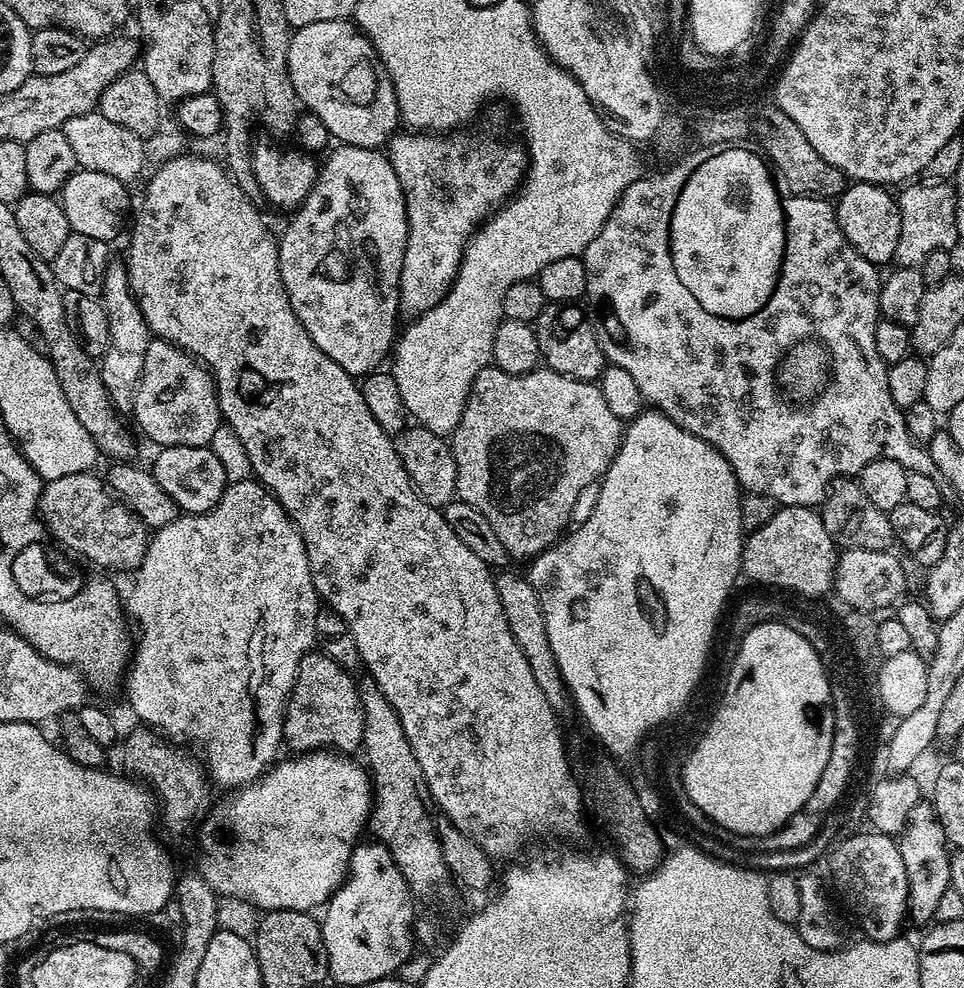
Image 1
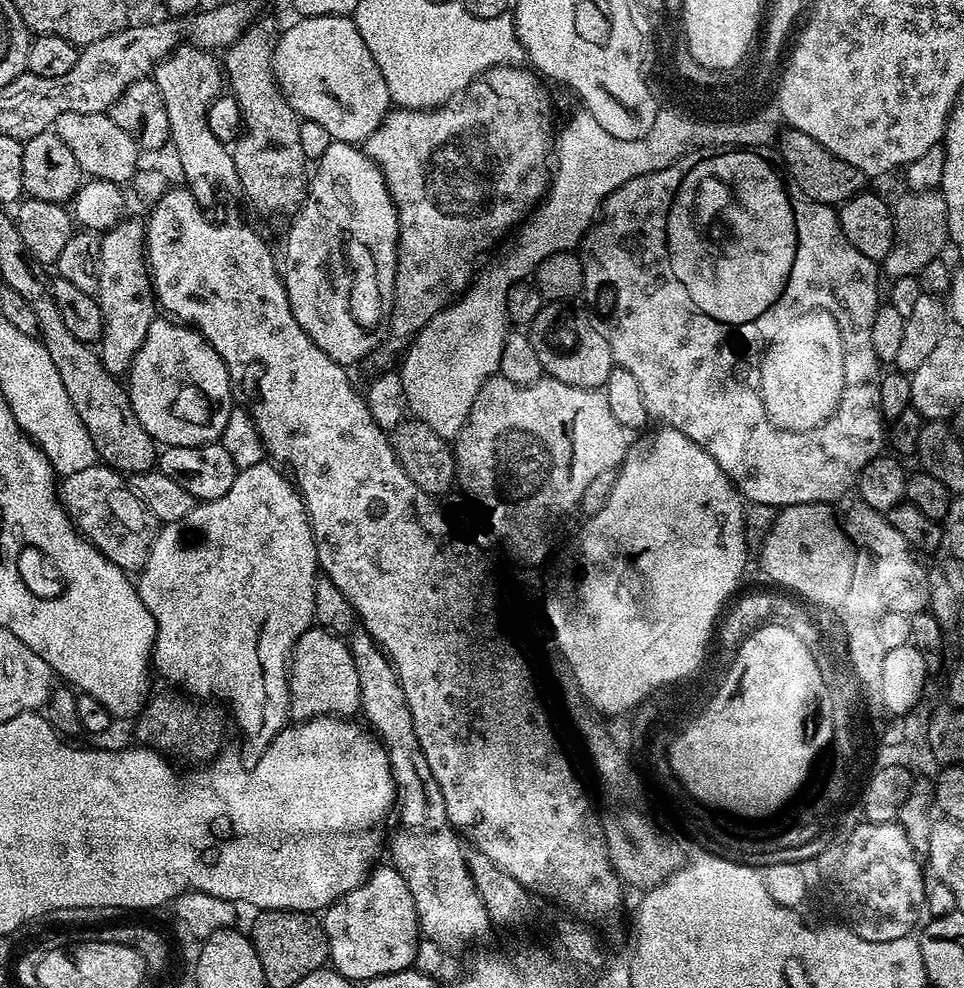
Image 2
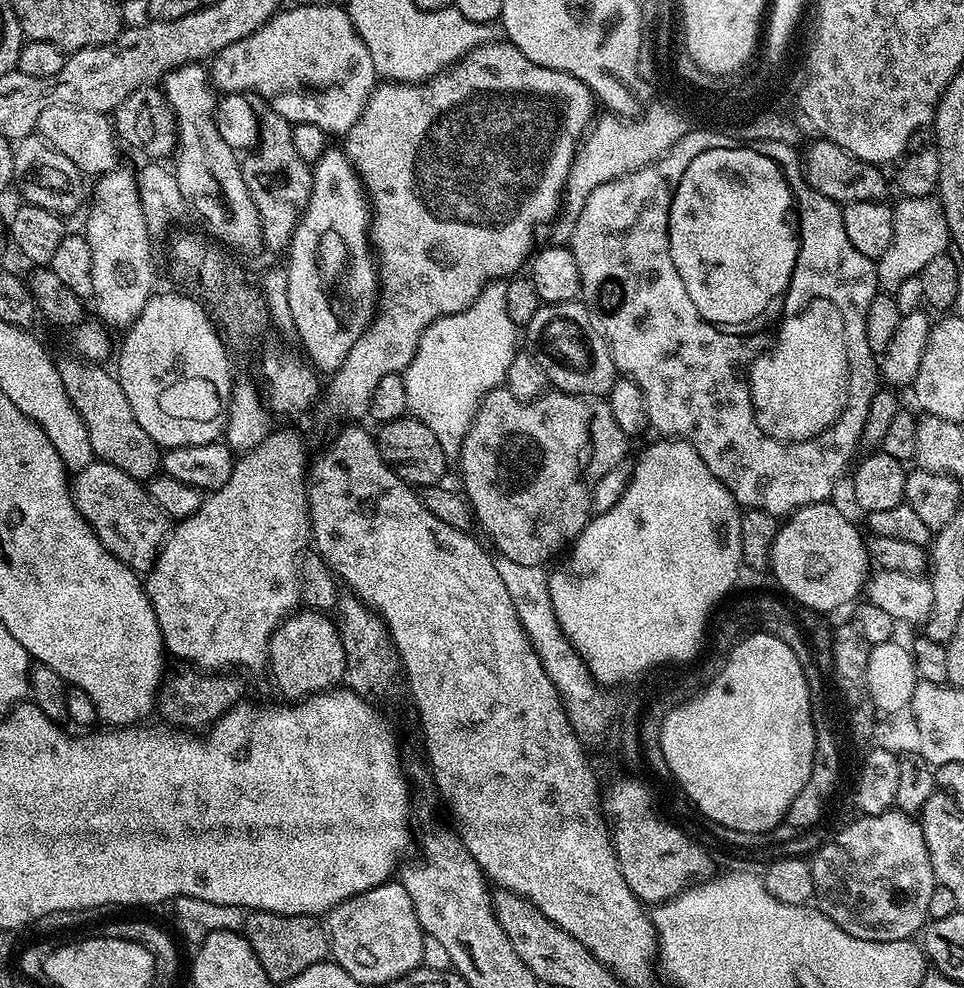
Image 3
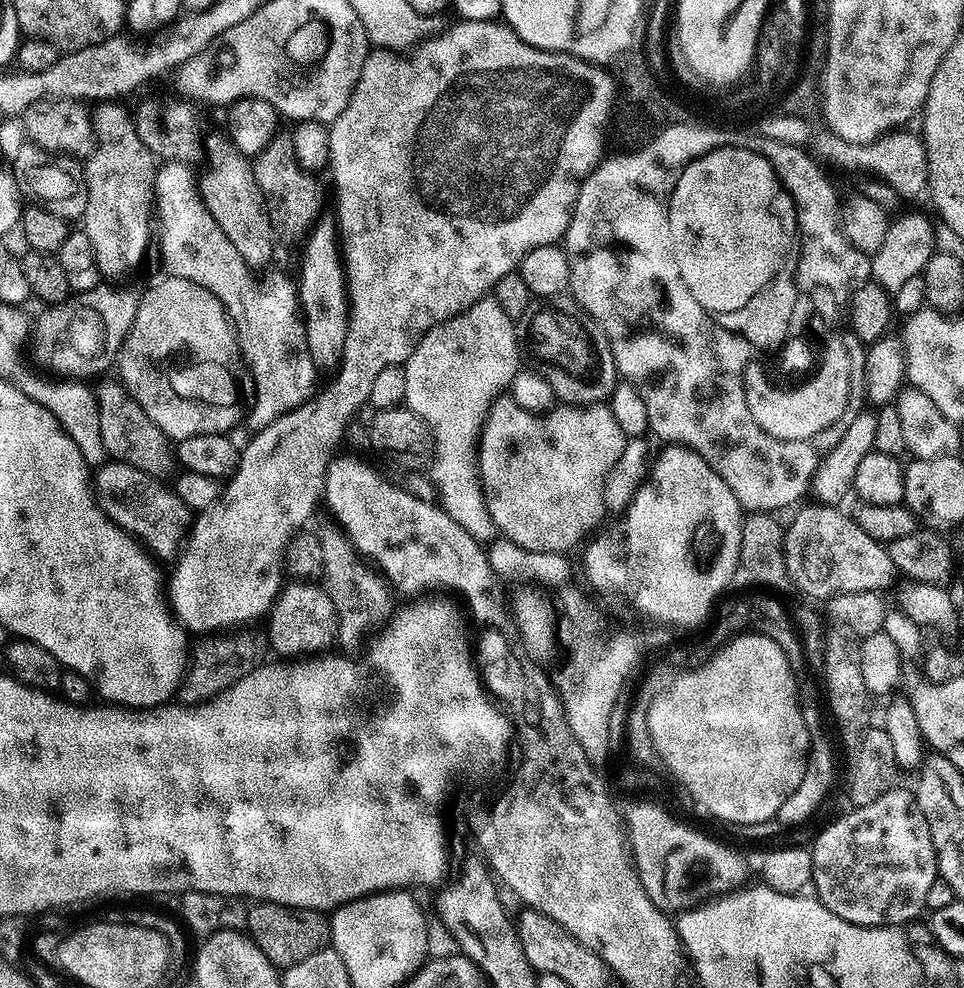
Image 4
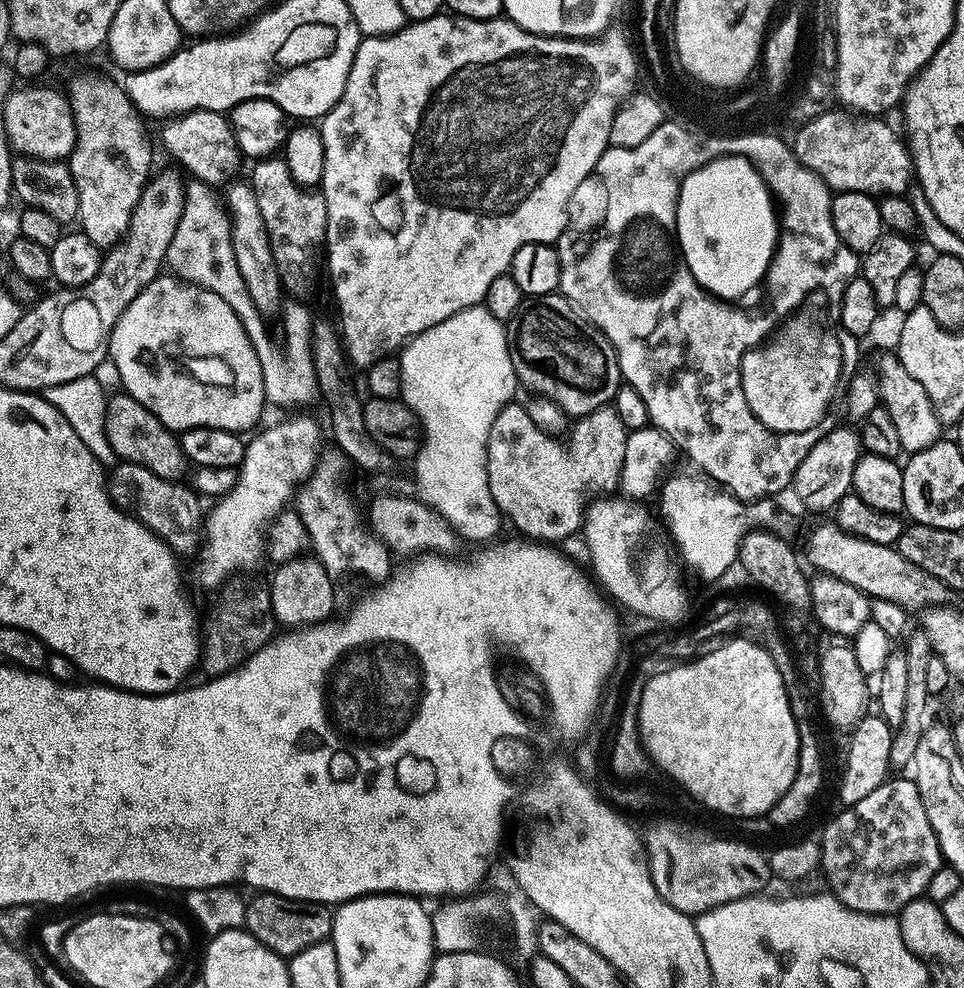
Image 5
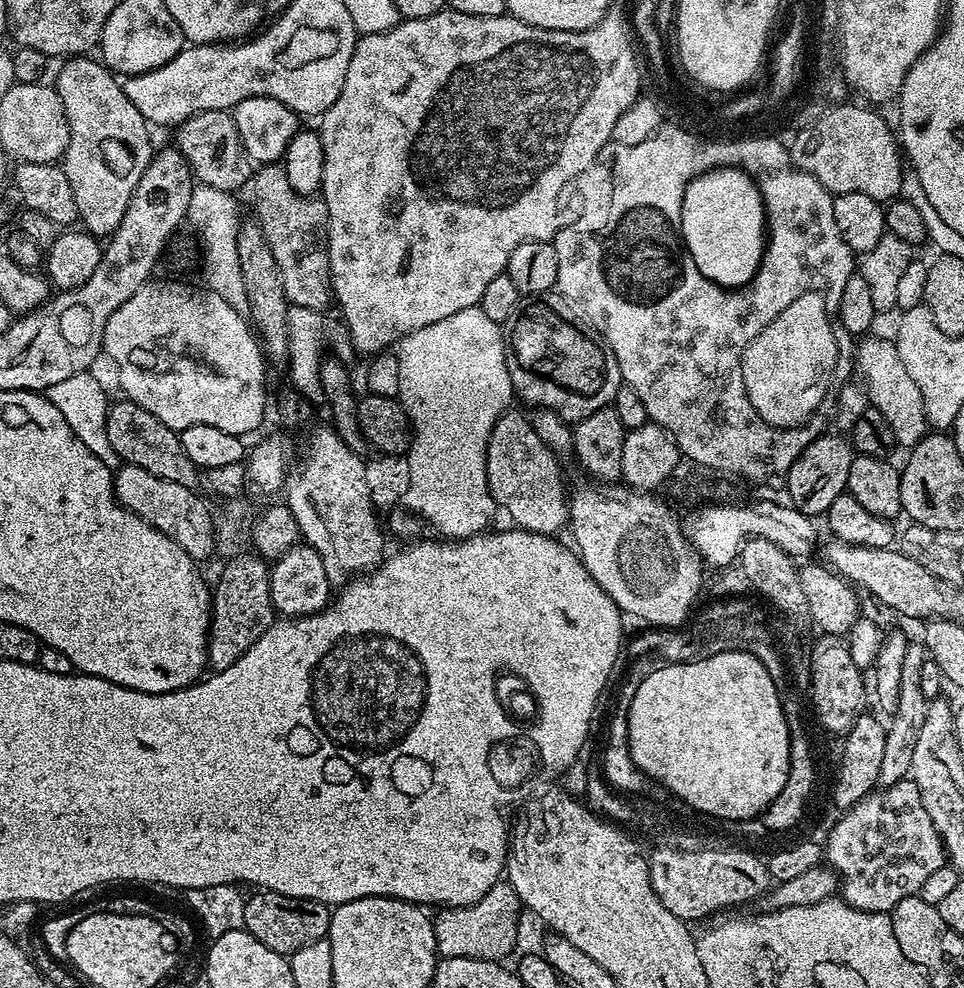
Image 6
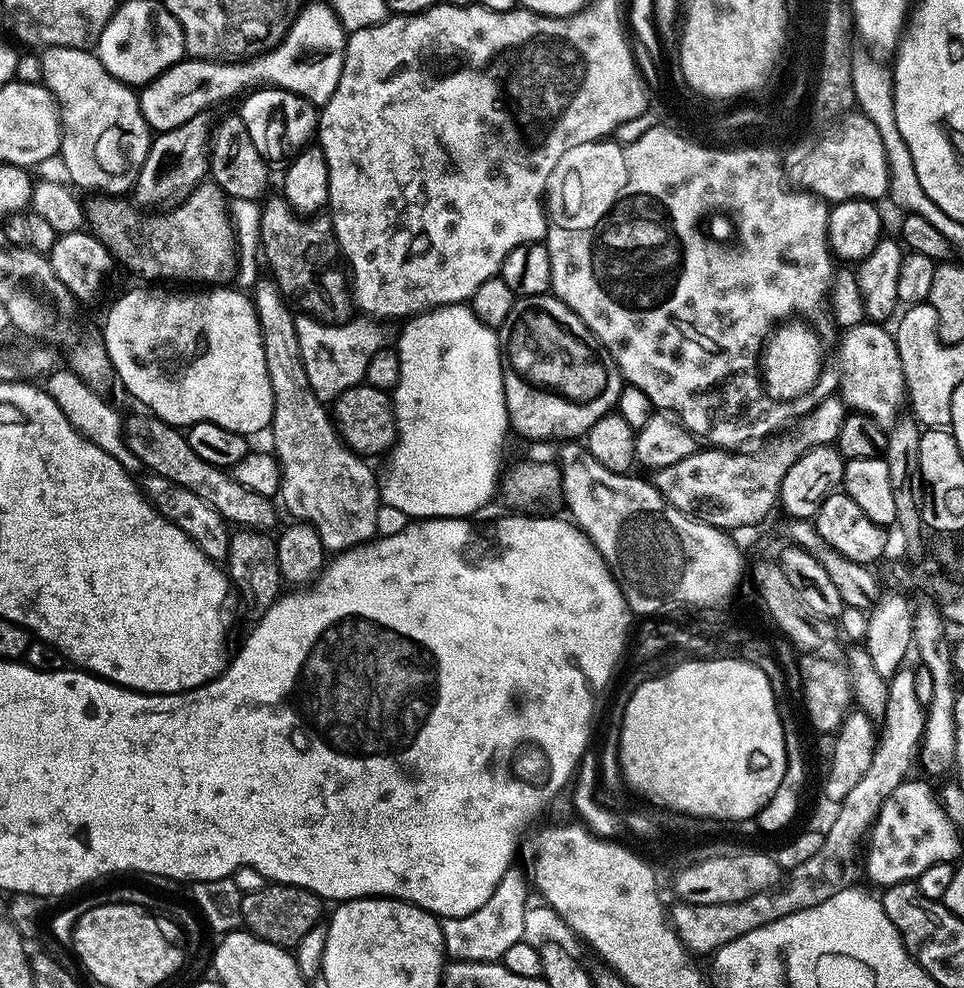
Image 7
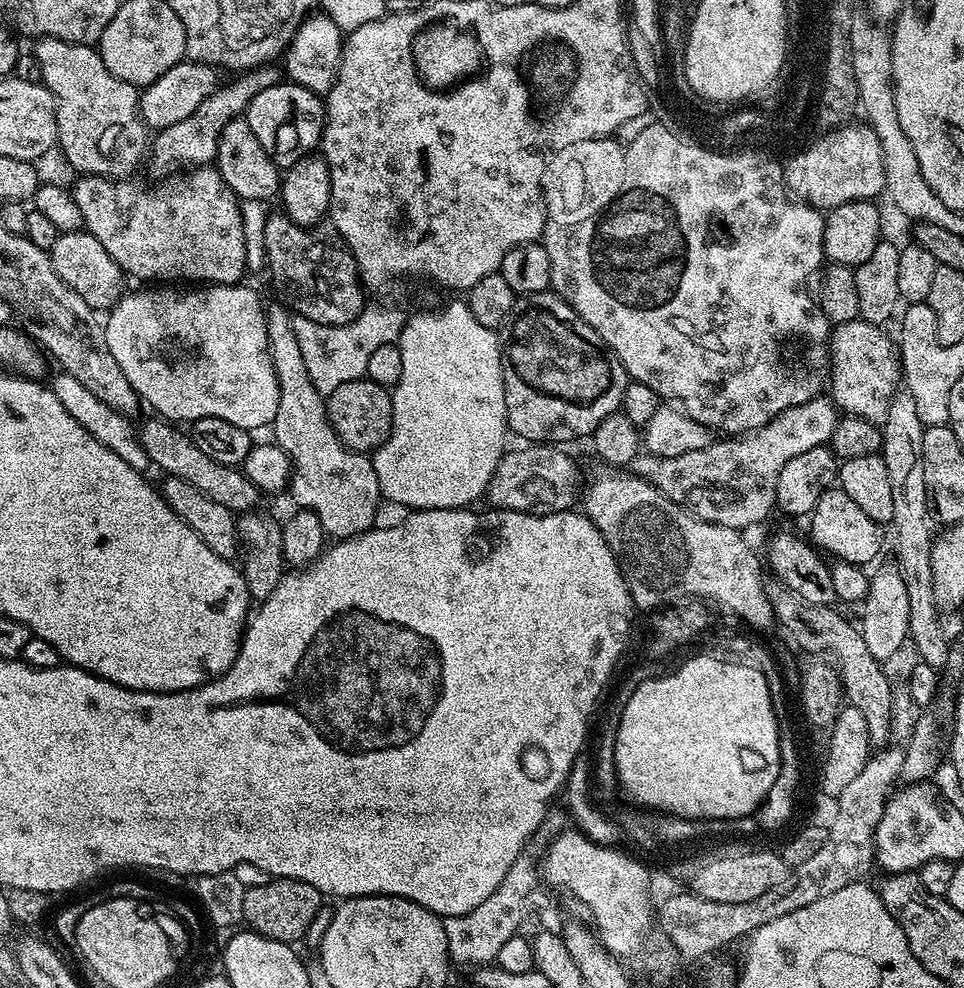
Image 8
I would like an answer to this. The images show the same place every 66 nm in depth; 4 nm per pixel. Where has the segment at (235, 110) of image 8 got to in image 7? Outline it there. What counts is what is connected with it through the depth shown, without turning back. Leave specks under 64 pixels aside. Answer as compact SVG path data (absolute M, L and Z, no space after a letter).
M201 114L190 118L190 122L174 130L153 135L152 145L148 147L146 154L146 162L142 162L142 170L134 185L137 205L149 204L152 208L160 208L156 210L164 210L169 206L181 204L194 191L197 184L209 175L207 155L210 147L210 123L208 124L208 118L207 115Z

